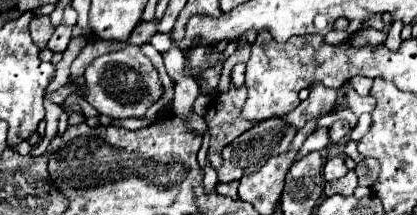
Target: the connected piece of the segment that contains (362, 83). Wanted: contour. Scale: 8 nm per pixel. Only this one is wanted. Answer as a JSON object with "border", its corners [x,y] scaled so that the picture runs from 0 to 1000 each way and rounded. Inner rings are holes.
{"border":[[[854,353],[839,372],[839,400],[863,437],[863,447],[882,447],[887,409],[892,409],[892,372],[878,353]]]}

